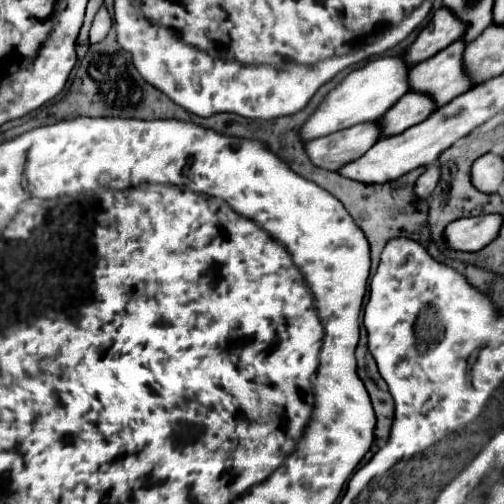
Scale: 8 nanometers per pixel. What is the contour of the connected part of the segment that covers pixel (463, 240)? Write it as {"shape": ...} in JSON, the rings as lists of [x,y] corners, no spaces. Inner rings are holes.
{"shape":[[[499,215],[463,217],[447,225],[445,237],[457,251],[479,251],[497,237],[501,225],[503,219],[499,219]]]}

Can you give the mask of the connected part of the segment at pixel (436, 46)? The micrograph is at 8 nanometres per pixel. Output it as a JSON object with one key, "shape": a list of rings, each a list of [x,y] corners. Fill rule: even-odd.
{"shape":[[[447,7],[437,9],[431,23],[419,33],[415,43],[407,49],[405,57],[409,65],[421,63],[433,57],[435,53],[439,53],[441,49],[449,47],[451,43],[463,37],[463,31],[467,31],[467,23],[463,23],[461,19],[455,19],[455,13],[447,11]]]}

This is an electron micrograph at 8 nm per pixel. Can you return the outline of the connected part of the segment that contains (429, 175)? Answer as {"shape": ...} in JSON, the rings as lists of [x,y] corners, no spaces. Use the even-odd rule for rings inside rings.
{"shape":[[[429,165],[425,169],[425,173],[417,179],[417,185],[415,185],[415,193],[419,195],[419,199],[427,199],[431,195],[439,177],[441,177],[441,167],[439,165]]]}

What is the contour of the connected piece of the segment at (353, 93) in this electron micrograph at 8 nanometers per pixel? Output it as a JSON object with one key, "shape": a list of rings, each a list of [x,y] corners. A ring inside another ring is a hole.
{"shape":[[[403,53],[389,55],[389,57],[377,57],[371,59],[365,67],[351,71],[317,107],[317,111],[309,117],[309,121],[301,127],[301,137],[305,141],[323,137],[327,133],[335,133],[339,129],[353,127],[363,121],[377,121],[381,119],[397,99],[403,97],[403,93],[409,91],[407,83],[407,63],[403,63]]]}

